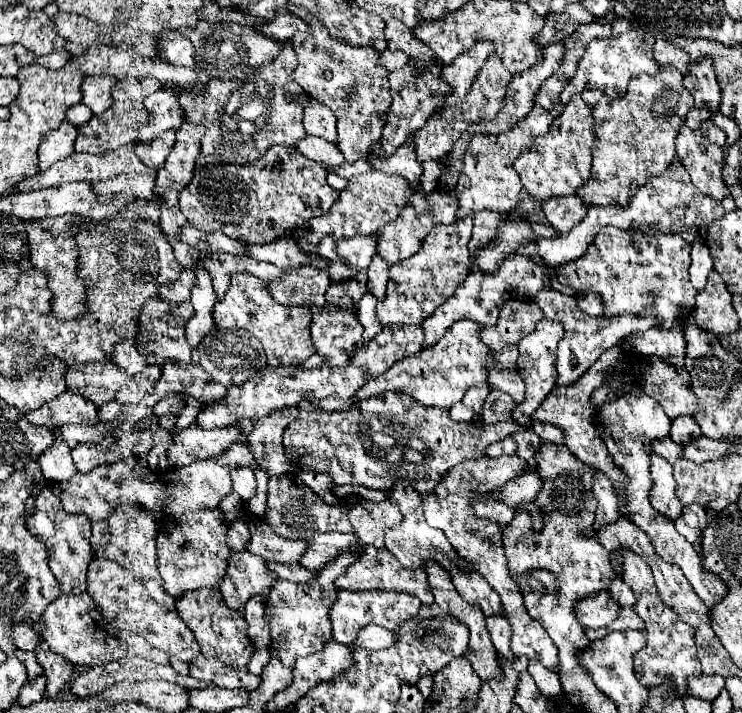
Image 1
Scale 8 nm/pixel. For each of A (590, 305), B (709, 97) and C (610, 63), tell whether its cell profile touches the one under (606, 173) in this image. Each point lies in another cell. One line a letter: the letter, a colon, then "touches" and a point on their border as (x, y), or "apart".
A: apart
B: touches (688, 90)
C: touches (629, 82)

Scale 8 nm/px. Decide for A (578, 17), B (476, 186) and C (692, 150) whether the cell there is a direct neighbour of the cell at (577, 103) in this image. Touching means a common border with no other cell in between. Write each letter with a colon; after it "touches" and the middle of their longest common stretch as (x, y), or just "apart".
A: apart
B: touches (528, 150)
C: apart

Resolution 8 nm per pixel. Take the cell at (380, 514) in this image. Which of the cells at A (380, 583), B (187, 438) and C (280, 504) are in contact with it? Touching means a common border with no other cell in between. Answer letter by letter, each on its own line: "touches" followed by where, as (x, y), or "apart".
A: touches (373, 546)
B: apart
C: touches (349, 520)

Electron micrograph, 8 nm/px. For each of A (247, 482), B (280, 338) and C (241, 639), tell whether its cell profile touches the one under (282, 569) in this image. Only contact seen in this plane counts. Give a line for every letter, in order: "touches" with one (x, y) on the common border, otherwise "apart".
A: apart
B: apart
C: apart

